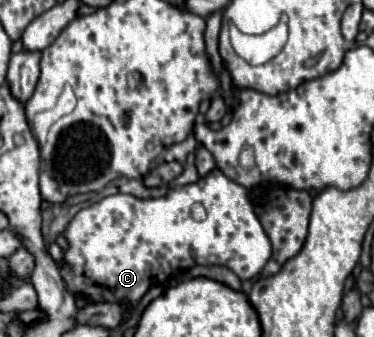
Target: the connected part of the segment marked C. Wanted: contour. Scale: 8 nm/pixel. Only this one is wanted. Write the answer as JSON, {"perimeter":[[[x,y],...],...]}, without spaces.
{"perimeter":[[[215,168],[209,176],[205,176],[205,180],[199,178],[195,184],[169,190],[163,198],[139,200],[127,194],[107,196],[101,202],[77,212],[67,226],[65,238],[69,242],[69,250],[65,252],[67,258],[65,266],[61,268],[61,276],[65,276],[69,292],[83,294],[89,302],[127,302],[129,306],[137,306],[141,296],[151,286],[163,284],[169,278],[167,272],[187,270],[196,264],[219,264],[231,268],[241,280],[253,278],[269,260],[271,244],[253,212],[253,204],[247,194],[249,190],[229,180],[221,170]]]}

